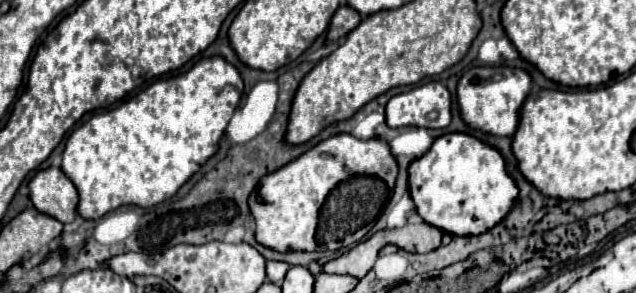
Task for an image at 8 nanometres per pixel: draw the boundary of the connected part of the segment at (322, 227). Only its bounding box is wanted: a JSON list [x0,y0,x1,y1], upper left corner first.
[248,133,398,251]

